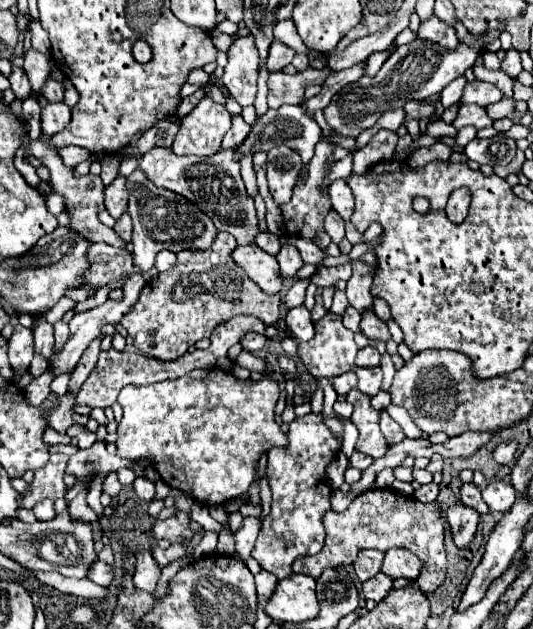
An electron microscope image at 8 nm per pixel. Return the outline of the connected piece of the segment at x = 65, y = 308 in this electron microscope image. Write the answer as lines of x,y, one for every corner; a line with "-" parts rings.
62,297
58,303
54,305
51,309
49,309
46,313
41,313
38,316
35,316
33,326
31,327
32,331
34,330
34,327
36,326
36,321
39,319
42,319
44,321
50,322
52,324
55,324
57,321
59,321
63,315
73,310
76,306
77,302
72,301
68,299
67,297

